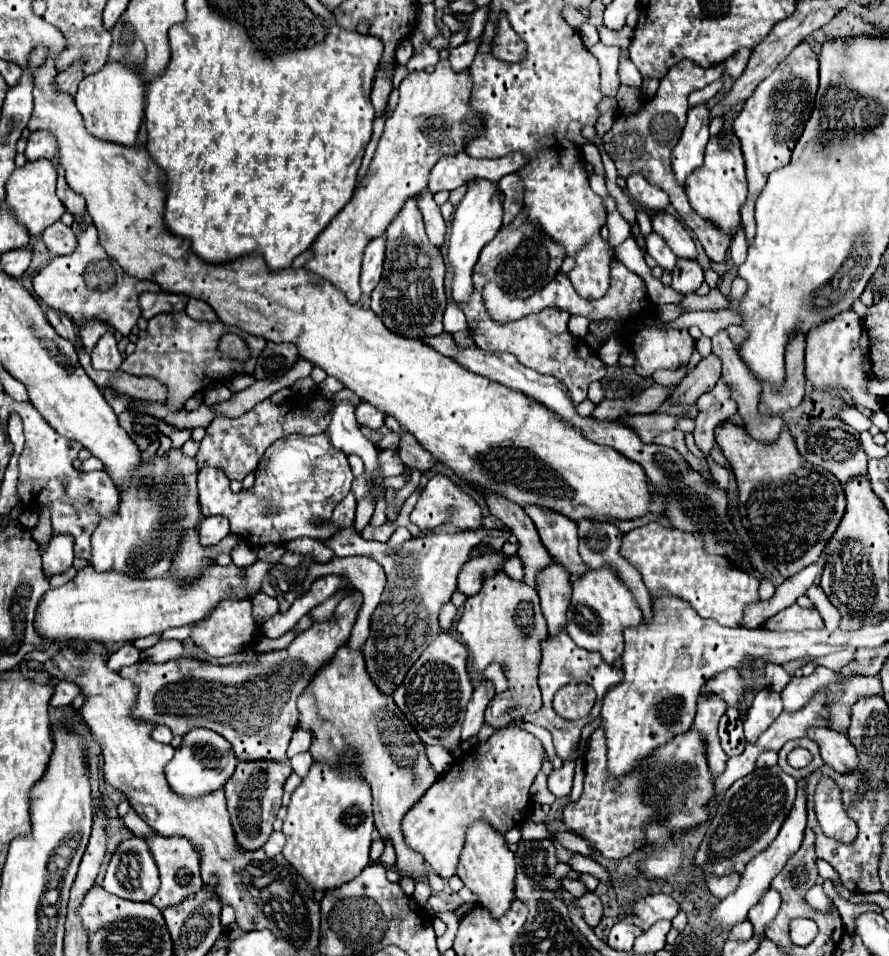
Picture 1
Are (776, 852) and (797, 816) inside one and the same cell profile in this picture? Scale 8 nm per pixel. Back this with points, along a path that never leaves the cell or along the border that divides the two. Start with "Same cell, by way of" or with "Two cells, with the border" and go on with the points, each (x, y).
Same cell, by way of (787, 841)

